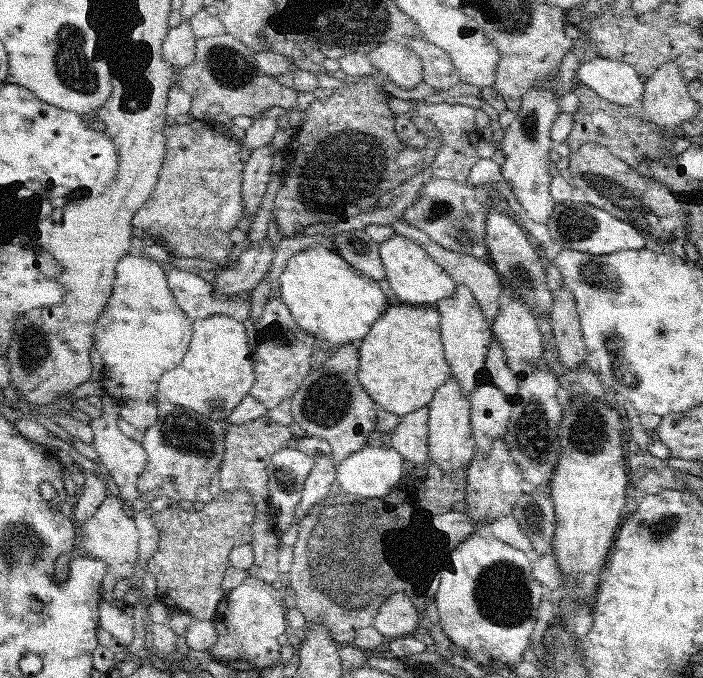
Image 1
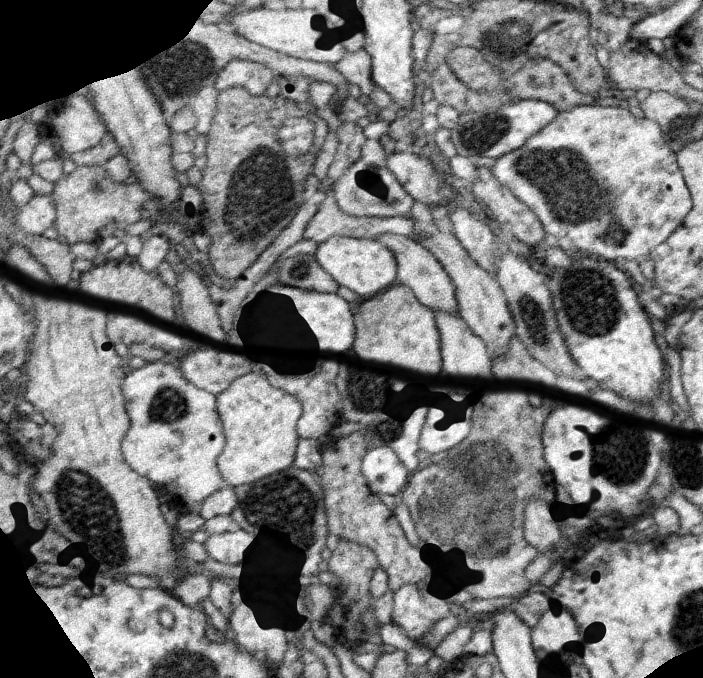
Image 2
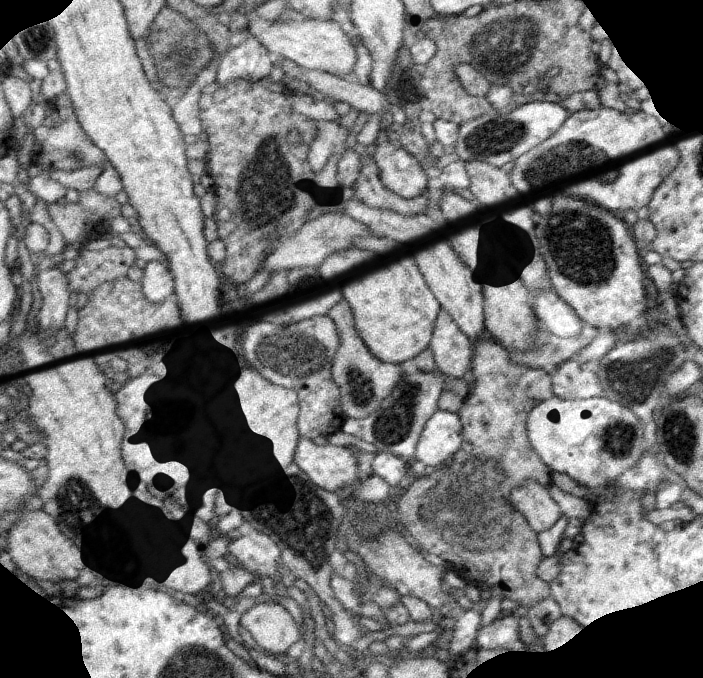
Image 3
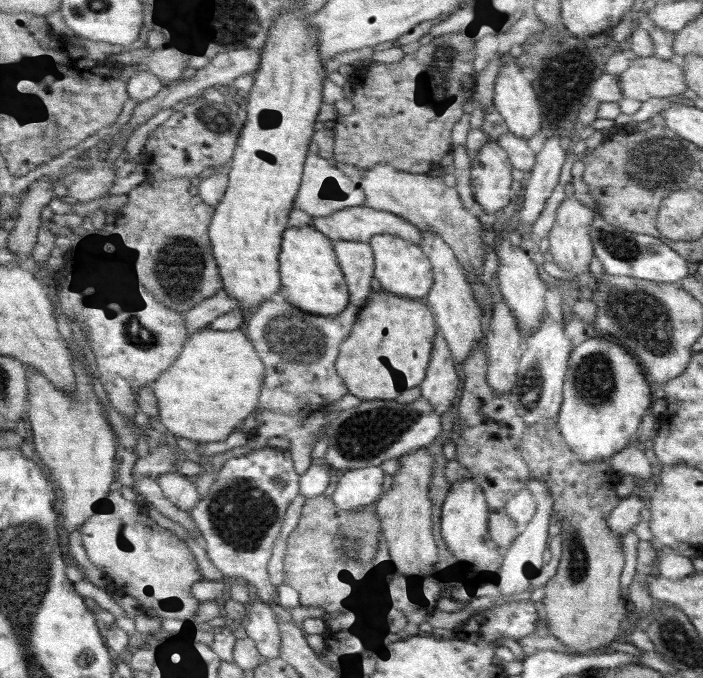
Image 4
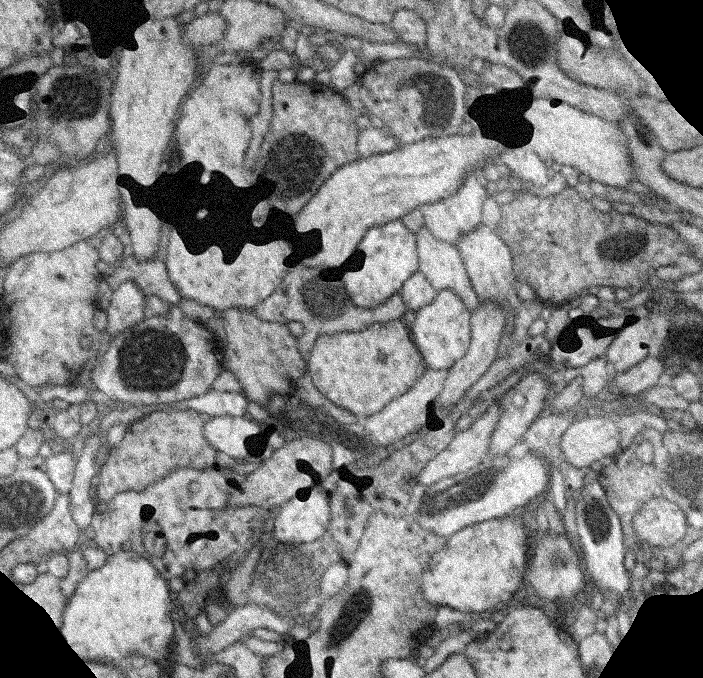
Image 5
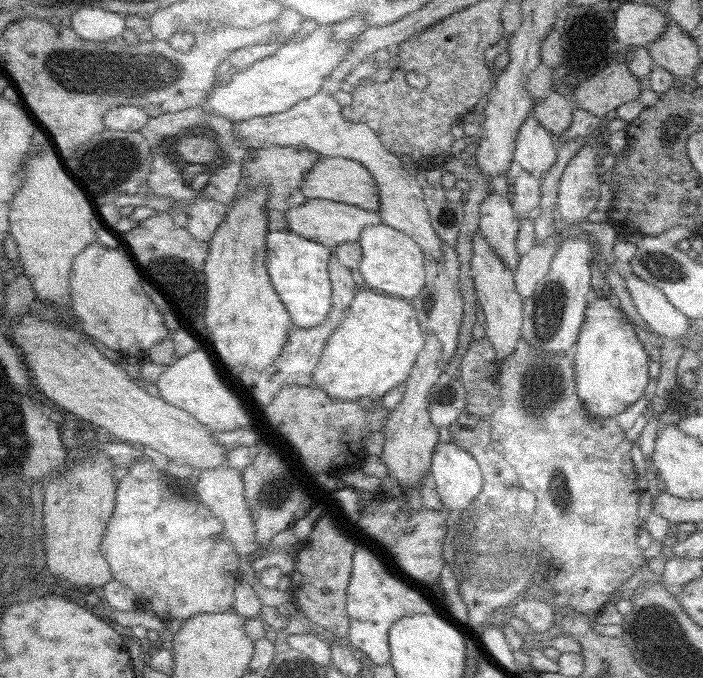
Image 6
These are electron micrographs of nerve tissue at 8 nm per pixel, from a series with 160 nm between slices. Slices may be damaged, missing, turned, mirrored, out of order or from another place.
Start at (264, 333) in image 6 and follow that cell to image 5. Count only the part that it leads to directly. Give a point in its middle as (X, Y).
(375, 191)

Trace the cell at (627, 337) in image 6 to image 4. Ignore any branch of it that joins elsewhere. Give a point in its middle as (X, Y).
(605, 394)

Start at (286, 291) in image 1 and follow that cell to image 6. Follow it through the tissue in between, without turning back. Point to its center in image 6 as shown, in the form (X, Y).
(302, 269)

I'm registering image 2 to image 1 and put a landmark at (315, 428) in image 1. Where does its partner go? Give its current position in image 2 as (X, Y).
(374, 414)

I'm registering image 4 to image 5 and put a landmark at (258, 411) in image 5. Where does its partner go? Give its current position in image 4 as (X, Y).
(351, 457)

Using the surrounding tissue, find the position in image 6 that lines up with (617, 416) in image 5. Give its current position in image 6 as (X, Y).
(570, 181)

